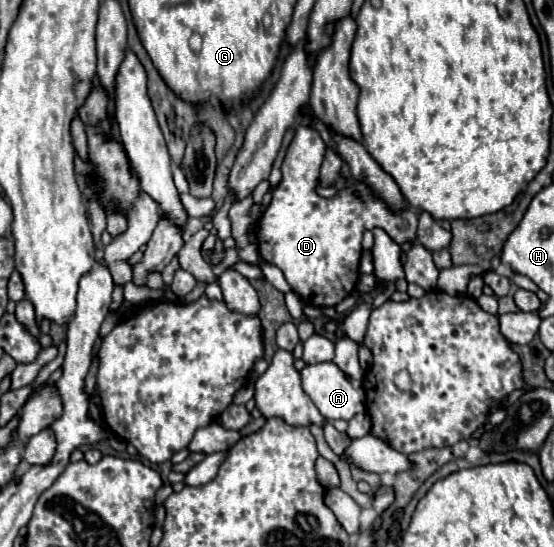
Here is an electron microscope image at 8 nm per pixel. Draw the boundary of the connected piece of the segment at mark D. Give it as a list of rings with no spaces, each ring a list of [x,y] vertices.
[[[348,180],[348,188],[334,198],[320,198],[314,190],[274,190],[272,202],[256,228],[258,250],[264,262],[278,266],[292,292],[316,308],[338,306],[358,284],[362,234],[366,228],[384,228],[396,242],[416,240],[418,216],[414,210],[394,214],[368,186]]]

